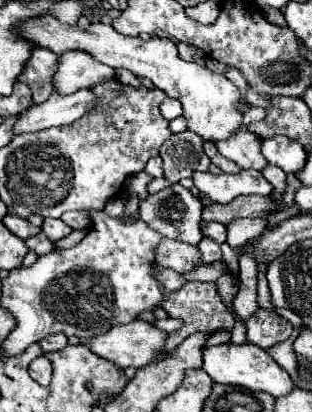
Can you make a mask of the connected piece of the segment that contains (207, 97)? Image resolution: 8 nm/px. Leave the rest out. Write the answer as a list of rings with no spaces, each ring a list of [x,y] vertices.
[[[52,16],[44,18],[32,18],[26,20],[24,26],[18,28],[20,36],[24,36],[30,42],[36,42],[36,46],[52,50],[56,56],[62,56],[66,50],[84,50],[92,54],[96,60],[112,66],[112,68],[126,68],[136,76],[144,76],[154,82],[156,88],[160,88],[168,98],[176,98],[184,108],[184,120],[188,130],[196,132],[208,142],[218,142],[230,138],[236,130],[240,130],[242,114],[236,110],[236,102],[240,100],[238,88],[222,74],[210,72],[208,68],[202,68],[194,62],[184,62],[178,56],[176,44],[168,38],[132,38],[116,32],[110,24],[90,24],[88,30],[80,30],[78,26],[60,24]]]

